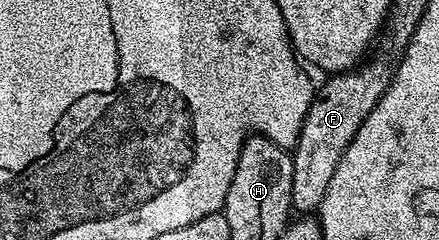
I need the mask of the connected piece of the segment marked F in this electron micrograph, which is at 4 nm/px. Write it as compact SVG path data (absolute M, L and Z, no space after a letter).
M384 59L361 62L350 71L331 76L329 83L319 84L313 94L312 103L304 118L300 136L291 152L293 161L293 208L300 213L312 213L326 197L327 186L334 176L338 161L342 160L347 146L354 141L355 134L366 117L379 103L379 99L392 84L393 64Z

